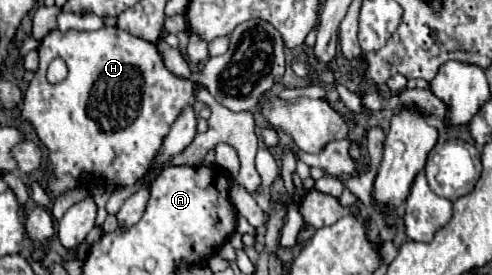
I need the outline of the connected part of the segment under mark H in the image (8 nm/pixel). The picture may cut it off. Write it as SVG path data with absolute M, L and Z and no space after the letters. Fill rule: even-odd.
M116 26L102 28L96 32L68 32L68 36L52 30L40 44L40 66L36 78L30 82L24 102L22 118L34 128L36 136L44 142L52 162L52 176L48 180L50 198L74 190L78 186L134 186L144 176L156 156L164 136L180 112L196 102L194 86L190 80L176 78L162 62L156 46L130 36ZM54 58L62 58L68 66L68 78L56 86L46 82L46 68Z

